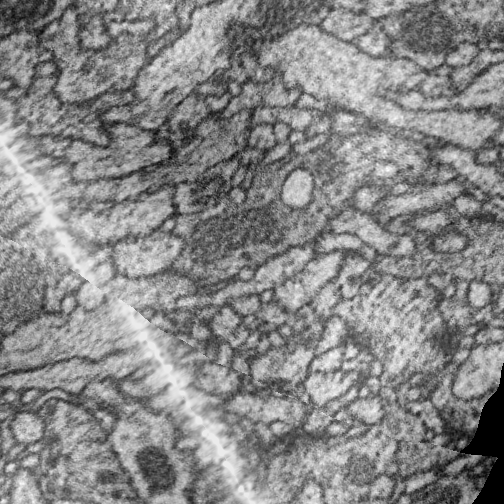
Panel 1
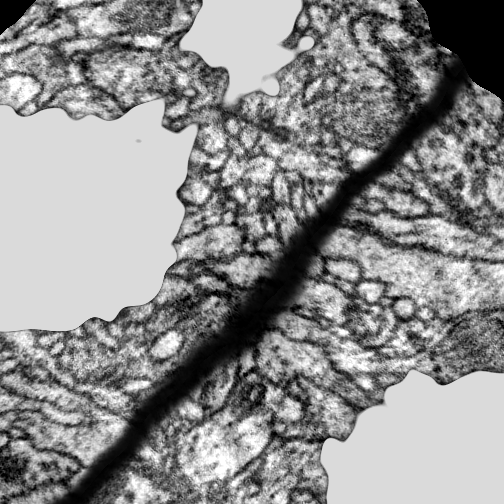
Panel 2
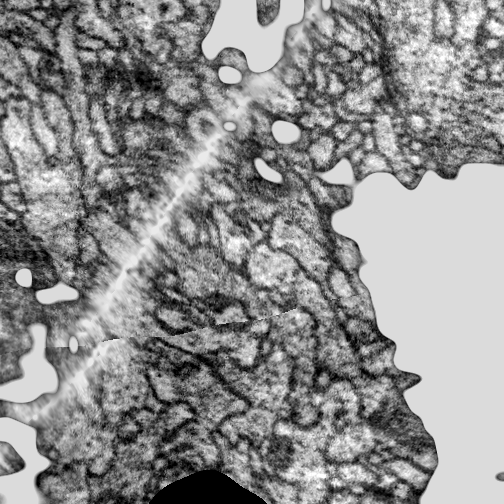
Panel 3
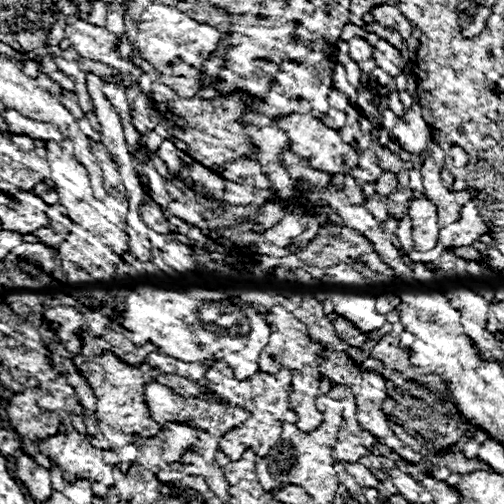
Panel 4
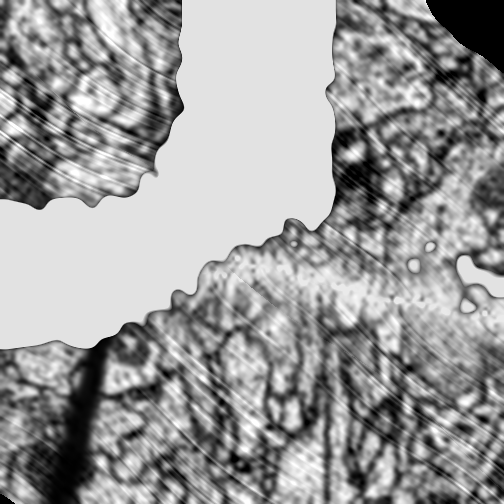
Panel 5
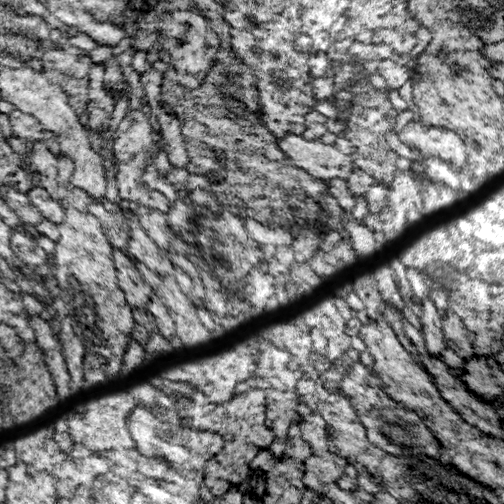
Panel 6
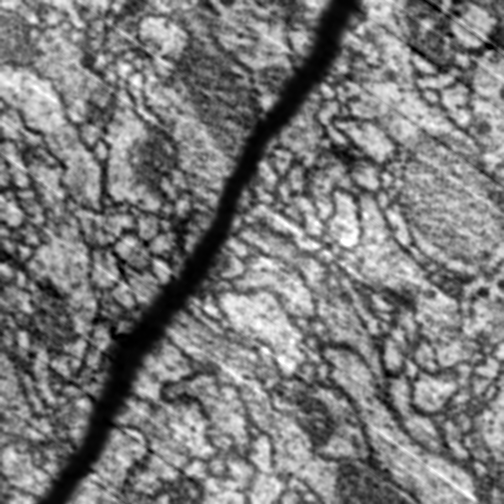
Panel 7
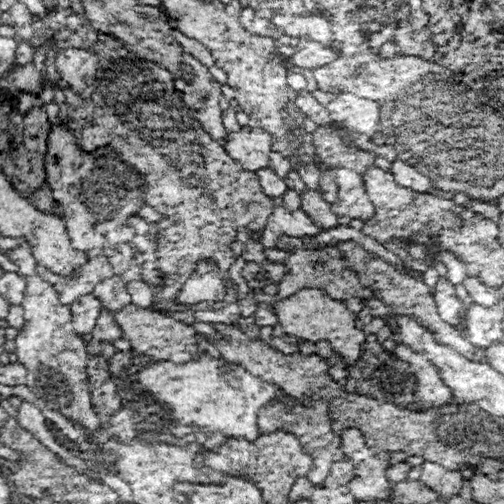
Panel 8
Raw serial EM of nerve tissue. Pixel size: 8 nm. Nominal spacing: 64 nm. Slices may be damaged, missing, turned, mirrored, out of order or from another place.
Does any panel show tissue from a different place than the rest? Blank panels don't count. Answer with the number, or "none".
none

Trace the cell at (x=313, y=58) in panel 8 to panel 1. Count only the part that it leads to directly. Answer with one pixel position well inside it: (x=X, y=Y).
(x=323, y=388)

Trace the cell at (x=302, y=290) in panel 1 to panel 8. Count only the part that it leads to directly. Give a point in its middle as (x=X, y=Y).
(x=250, y=151)

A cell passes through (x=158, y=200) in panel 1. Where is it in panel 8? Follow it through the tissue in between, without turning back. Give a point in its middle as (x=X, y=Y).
(x=310, y=314)

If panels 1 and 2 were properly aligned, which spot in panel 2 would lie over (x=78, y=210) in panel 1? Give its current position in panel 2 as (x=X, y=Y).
(x=329, y=323)

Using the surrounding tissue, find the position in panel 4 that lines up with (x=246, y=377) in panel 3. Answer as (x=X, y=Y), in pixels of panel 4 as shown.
(x=246, y=382)

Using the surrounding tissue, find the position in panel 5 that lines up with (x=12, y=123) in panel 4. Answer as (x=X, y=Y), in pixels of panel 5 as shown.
(x=77, y=22)

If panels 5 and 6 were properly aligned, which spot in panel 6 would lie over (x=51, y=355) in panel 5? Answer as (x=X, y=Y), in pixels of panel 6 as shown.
(x=100, y=406)

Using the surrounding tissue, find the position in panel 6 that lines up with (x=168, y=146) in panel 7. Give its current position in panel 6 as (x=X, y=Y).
(x=177, y=137)

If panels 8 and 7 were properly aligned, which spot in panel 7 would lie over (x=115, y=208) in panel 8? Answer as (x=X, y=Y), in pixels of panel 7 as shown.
(x=155, y=171)

